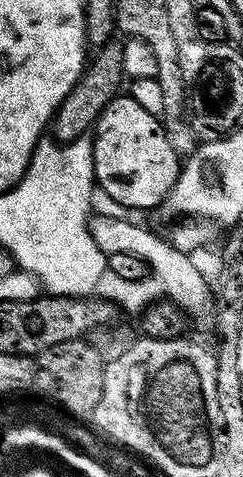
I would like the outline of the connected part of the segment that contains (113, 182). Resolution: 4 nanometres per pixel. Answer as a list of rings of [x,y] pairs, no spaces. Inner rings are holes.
[[[129,95],[113,96],[112,101],[101,111],[94,124],[96,137],[91,138],[94,155],[94,173],[96,185],[112,201],[125,205],[128,209],[152,209],[155,205],[163,206],[168,193],[179,178],[182,166],[181,154],[176,153],[170,139],[165,122],[159,116],[146,111],[142,104]]]

